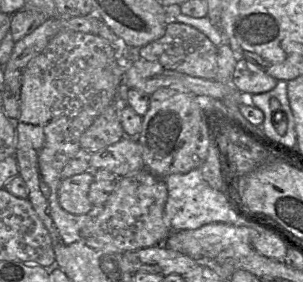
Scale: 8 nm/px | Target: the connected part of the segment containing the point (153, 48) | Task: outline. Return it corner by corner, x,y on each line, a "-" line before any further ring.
179,22
168,23
165,34
161,38
138,48
138,56
150,62
158,62
166,69
207,80
215,80
218,71
217,47
196,28

